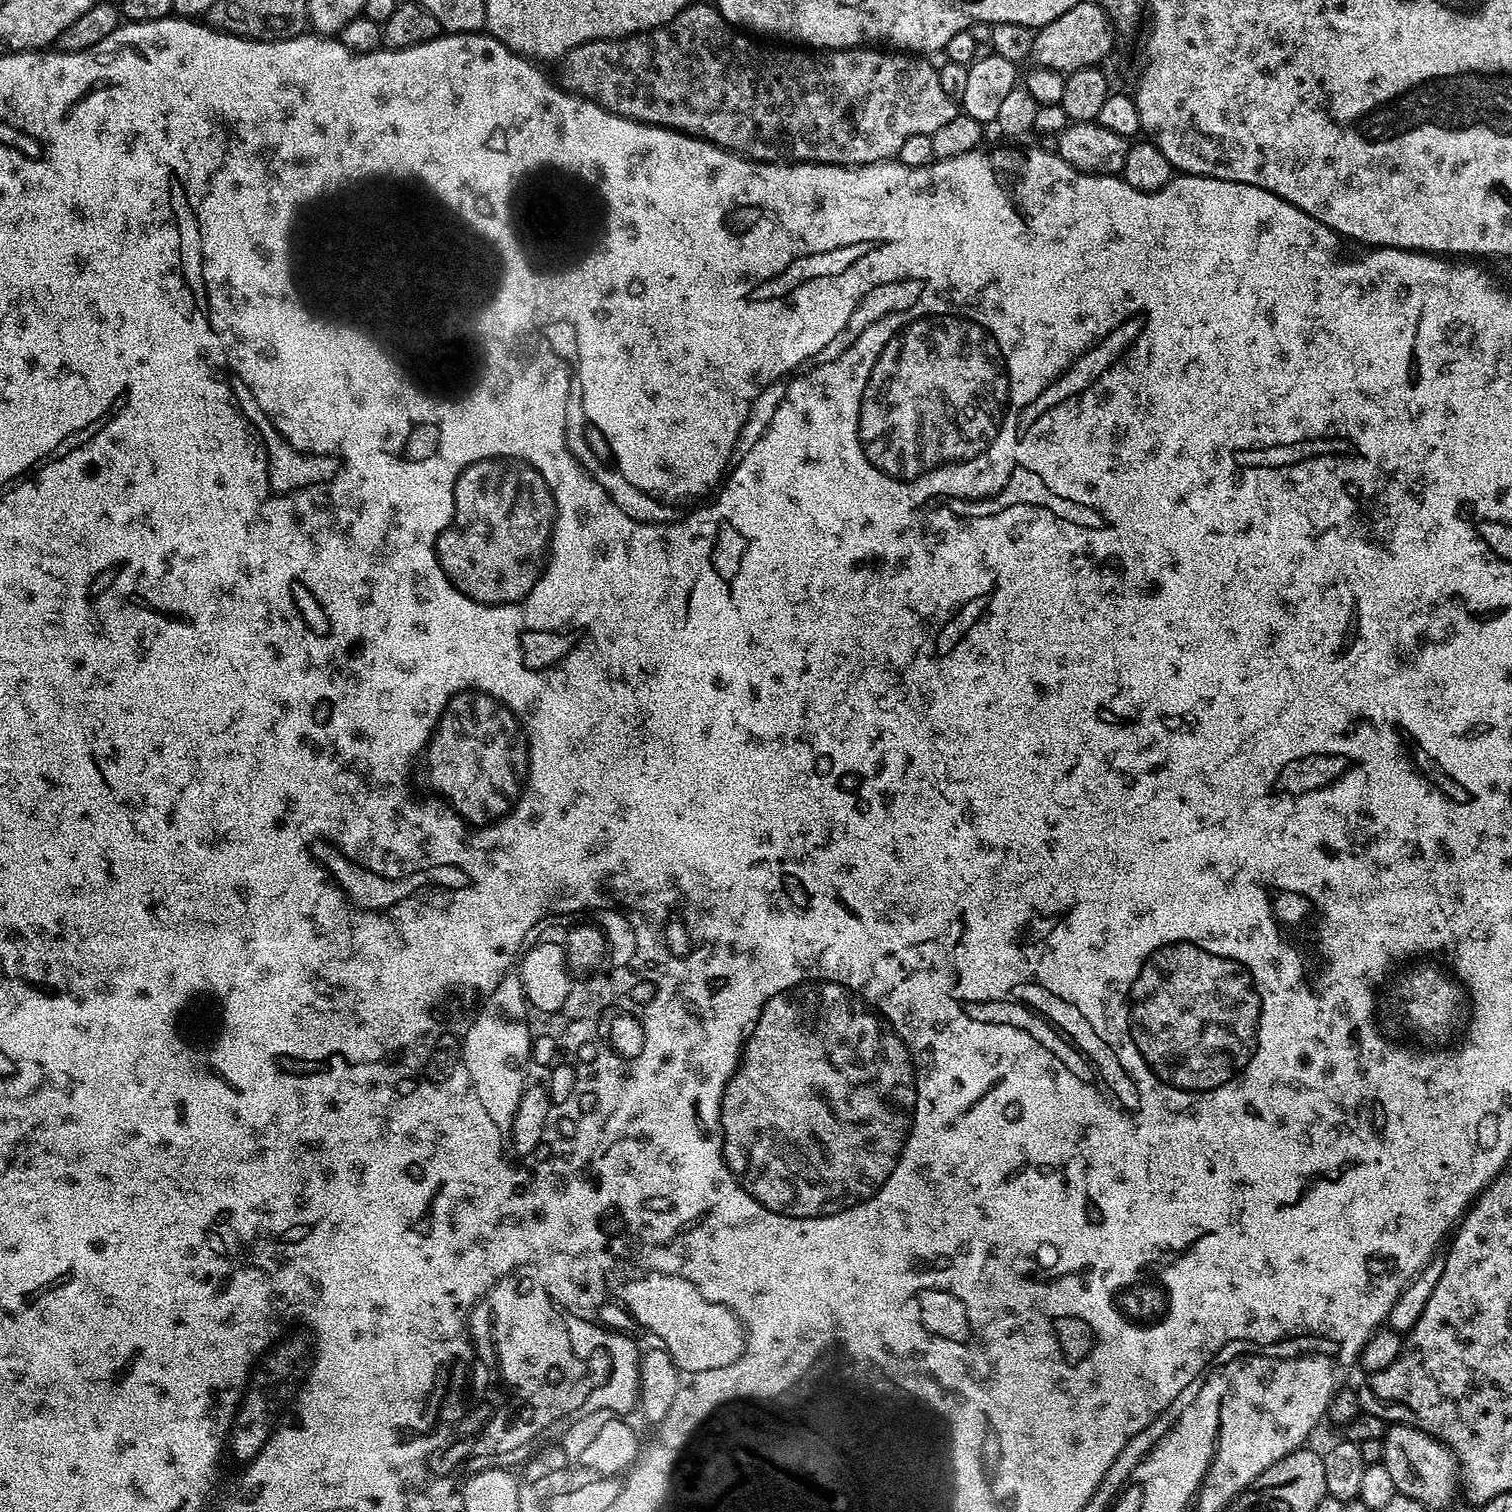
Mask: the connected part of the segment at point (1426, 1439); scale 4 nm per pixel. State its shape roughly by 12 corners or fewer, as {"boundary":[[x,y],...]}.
{"boundary":[[1410,1424],[1384,1430],[1397,1493],[1425,1509],[1458,1492],[1456,1456]]}

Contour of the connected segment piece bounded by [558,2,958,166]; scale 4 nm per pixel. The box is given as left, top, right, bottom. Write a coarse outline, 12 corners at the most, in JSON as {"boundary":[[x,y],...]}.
{"boundary":[[693,2],[558,83],[764,164],[877,164],[958,104],[927,58],[763,48]]}

